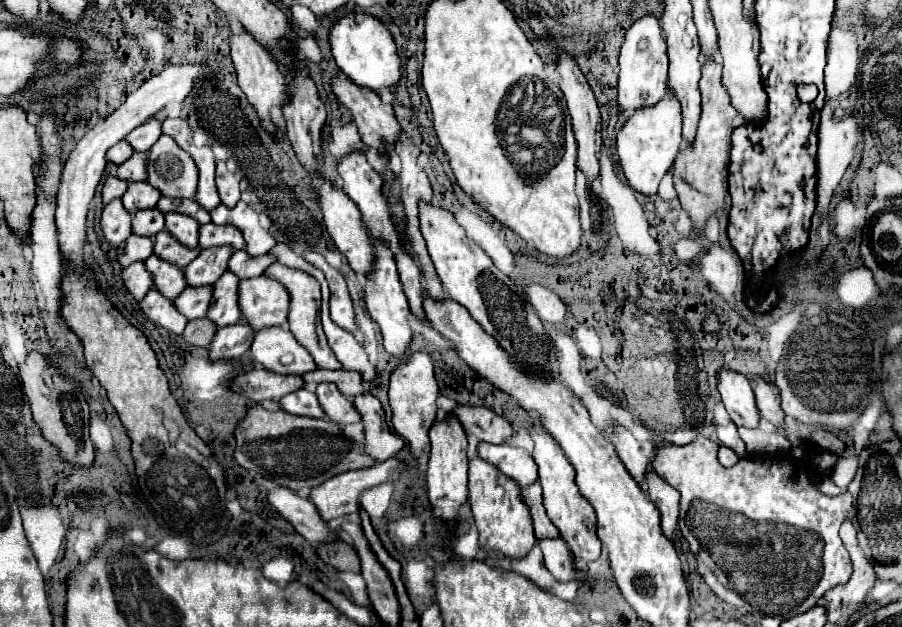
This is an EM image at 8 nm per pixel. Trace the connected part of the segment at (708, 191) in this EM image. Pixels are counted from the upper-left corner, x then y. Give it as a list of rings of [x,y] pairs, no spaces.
[[[701,57],[703,77],[701,77],[701,97],[703,111],[699,121],[699,131],[693,145],[683,145],[673,167],[673,185],[679,201],[693,221],[693,231],[703,233],[707,219],[725,207],[725,167],[729,163],[731,149],[731,123],[737,117],[727,91],[721,85],[721,65]]]

